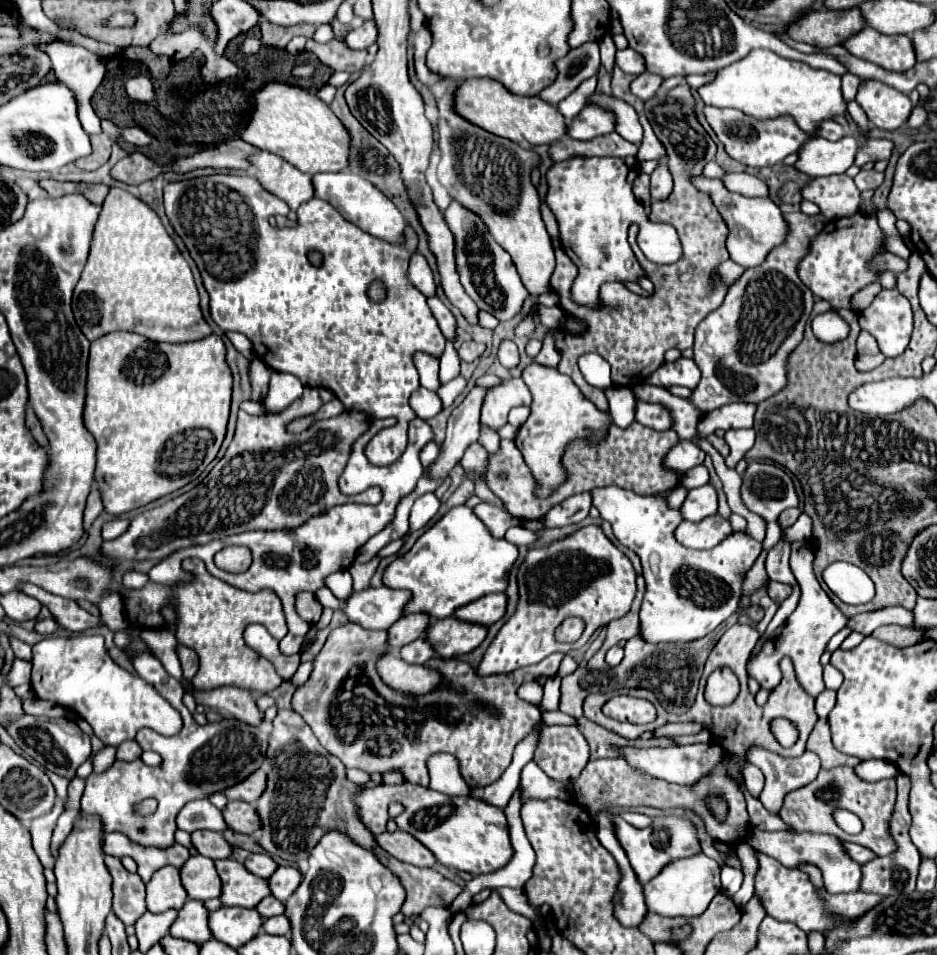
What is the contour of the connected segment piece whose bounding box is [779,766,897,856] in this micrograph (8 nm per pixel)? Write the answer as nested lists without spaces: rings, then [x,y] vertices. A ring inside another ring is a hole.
[[[839,766],[831,770],[821,770],[819,776],[809,782],[809,786],[801,786],[799,790],[791,790],[785,796],[785,802],[781,806],[781,820],[789,824],[795,830],[813,830],[813,832],[827,832],[835,834],[837,838],[845,842],[857,842],[865,848],[871,848],[877,856],[889,856],[897,850],[895,840],[889,834],[889,818],[893,814],[895,806],[895,780],[879,780],[879,782],[863,782],[849,766]],[[835,808],[845,808],[853,814],[857,814],[863,822],[863,830],[855,836],[845,834],[833,820]]]

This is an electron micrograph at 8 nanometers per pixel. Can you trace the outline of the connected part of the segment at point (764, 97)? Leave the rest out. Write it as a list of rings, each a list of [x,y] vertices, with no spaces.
[[[771,50],[753,52],[719,70],[715,82],[699,88],[699,96],[709,106],[737,108],[757,120],[791,116],[795,118],[797,126],[811,136],[819,130],[823,120],[833,120],[835,116],[847,114],[847,104],[841,94],[841,76],[827,70],[815,70],[797,60],[781,58]]]

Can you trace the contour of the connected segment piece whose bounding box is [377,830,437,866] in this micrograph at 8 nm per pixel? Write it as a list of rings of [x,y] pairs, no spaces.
[[[403,830],[383,832],[377,836],[377,842],[401,862],[407,862],[413,866],[433,866],[437,862],[437,858],[427,846],[423,846],[421,842],[417,842],[417,838],[413,838],[411,834],[405,834]]]

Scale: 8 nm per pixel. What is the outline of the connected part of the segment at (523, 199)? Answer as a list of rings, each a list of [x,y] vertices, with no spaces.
[[[451,82],[447,92],[437,102],[441,148],[437,178],[441,186],[449,190],[451,198],[485,220],[489,234],[493,234],[495,242],[513,258],[513,264],[529,294],[545,294],[551,290],[549,278],[555,270],[555,254],[551,236],[547,234],[539,214],[537,188],[531,184],[531,172],[541,164],[541,156],[533,150],[521,148],[517,142],[497,138],[495,134],[491,136],[479,126],[465,122],[465,118],[453,110],[453,94],[457,86],[457,82]]]

